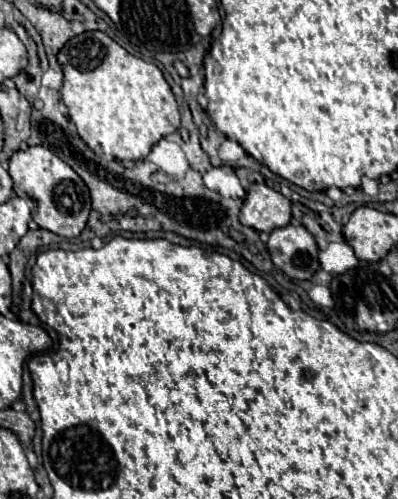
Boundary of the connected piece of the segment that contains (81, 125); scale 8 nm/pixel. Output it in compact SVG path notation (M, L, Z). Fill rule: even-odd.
M86 31L70 39L60 49L58 63L64 71L60 93L68 117L74 121L80 139L96 154L140 161L148 157L152 145L178 129L178 105L162 71L154 63L130 55L106 33Z

